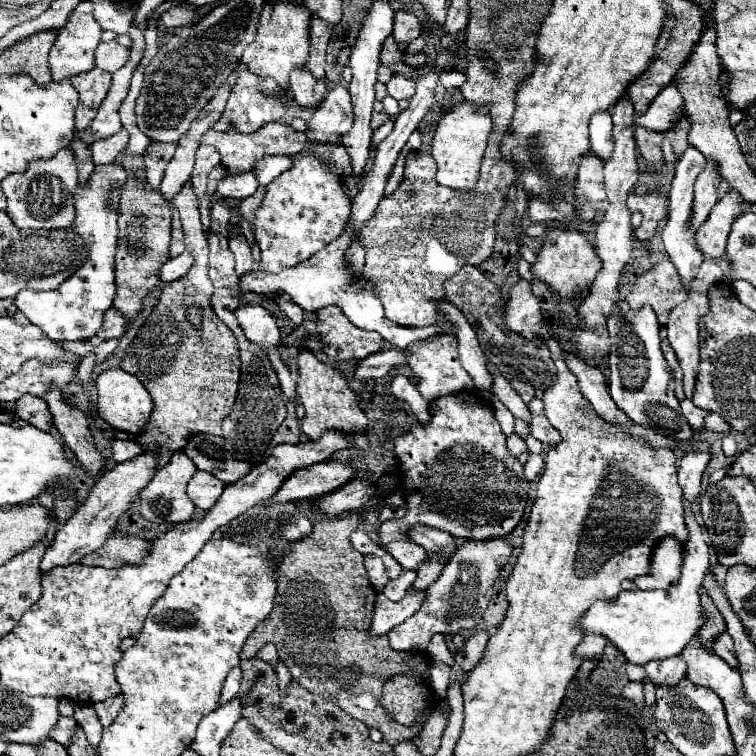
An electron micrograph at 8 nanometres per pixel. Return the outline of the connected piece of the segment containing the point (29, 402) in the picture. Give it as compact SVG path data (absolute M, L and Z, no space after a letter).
M25 395L21 397L17 403L15 403L15 413L31 423L33 427L41 429L41 431L49 431L51 425L53 425L53 419L51 419L51 413L49 413L49 407L45 403L45 399L41 397L35 397L35 395Z

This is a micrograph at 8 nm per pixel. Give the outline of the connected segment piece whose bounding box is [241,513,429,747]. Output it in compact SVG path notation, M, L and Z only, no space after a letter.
M357 513L335 521L313 521L313 535L291 545L279 567L281 577L277 581L279 589L273 613L249 635L241 659L253 659L261 645L273 641L279 659L303 689L333 701L367 727L379 729L383 741L395 747L401 741L417 737L423 723L403 727L393 721L379 703L381 687L389 677L409 673L409 669L417 669L429 681L429 661L423 653L391 649L387 637L367 637L377 593L367 579L363 555L349 539L357 527Z

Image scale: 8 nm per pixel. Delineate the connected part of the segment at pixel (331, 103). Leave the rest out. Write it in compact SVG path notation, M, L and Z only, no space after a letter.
M333 87L323 103L307 119L307 139L313 145L339 145L341 137L353 127L351 97L345 87Z

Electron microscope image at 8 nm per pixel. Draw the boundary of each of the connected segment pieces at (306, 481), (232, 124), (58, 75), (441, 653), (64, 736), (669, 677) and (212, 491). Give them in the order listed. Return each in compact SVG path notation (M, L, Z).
M341 461L313 463L307 469L297 469L291 473L279 491L265 503L299 503L303 499L313 499L329 491L339 489L353 479L353 467Z
M247 69L237 73L237 85L233 85L229 101L225 105L225 113L213 125L215 131L239 131L239 133L253 133L269 121L279 121L285 115L285 105L289 97L287 93L279 91L273 79L261 79L249 73Z
M83 1L75 7L75 11L69 15L69 21L65 27L59 29L57 33L57 41L53 45L53 49L49 51L49 67L51 67L51 75L53 81L63 81L69 77L75 77L83 71L91 71L95 65L95 49L101 41L101 33L103 29L99 27L99 23L93 19L93 5L89 1Z
M433 635L431 639L431 645L429 645L429 657L433 661L443 661L447 665L453 665L453 657L449 653L449 647L445 645L445 637L443 635Z
M59 717L57 727L53 729L53 733L49 737L61 745L69 745L75 731L77 731L77 721L73 717Z
M679 655L669 659L655 659L645 665L627 663L627 677L629 681L637 681L637 683L651 681L655 687L677 685L677 681L685 677L685 667L687 665Z
M197 471L189 485L187 485L187 495L191 497L191 501L203 509L203 511L209 511L217 497L221 495L225 483L223 481L217 481L217 477L213 477L213 473L205 473L205 471Z

